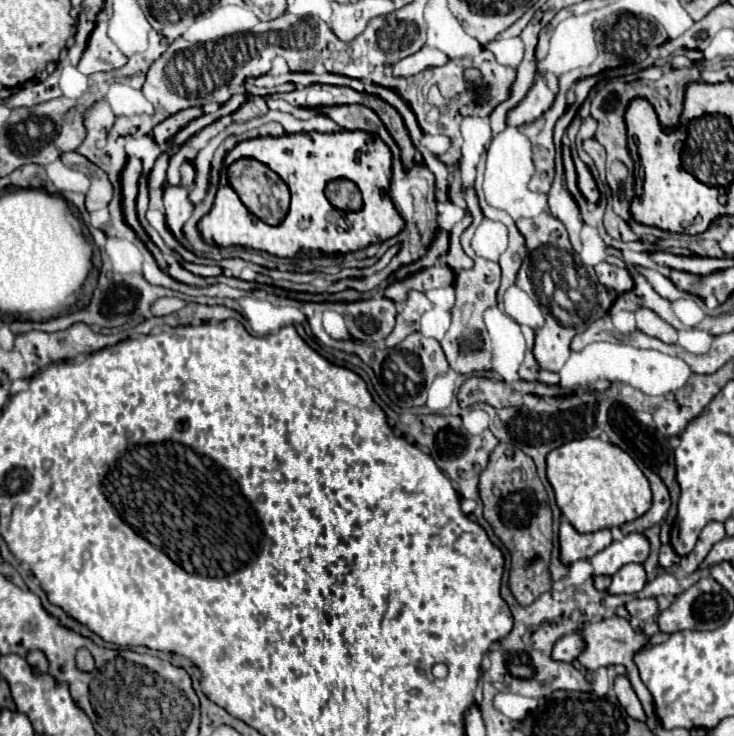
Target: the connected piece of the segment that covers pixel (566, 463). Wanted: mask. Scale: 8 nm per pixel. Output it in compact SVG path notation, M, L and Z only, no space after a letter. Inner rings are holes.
M585 437L573 439L547 455L547 479L553 485L561 513L579 533L593 533L605 527L621 527L647 513L651 507L649 481L637 463L621 447Z

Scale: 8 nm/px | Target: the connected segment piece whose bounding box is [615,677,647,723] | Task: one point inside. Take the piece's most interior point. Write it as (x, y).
(626, 695)

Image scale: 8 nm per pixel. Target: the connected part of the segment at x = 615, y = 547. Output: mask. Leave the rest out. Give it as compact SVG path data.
M629 533L621 541L613 541L609 547L591 557L595 575L613 575L625 563L643 563L649 557L649 539L643 533Z

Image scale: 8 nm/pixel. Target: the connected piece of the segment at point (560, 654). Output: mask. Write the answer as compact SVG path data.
M571 633L571 635L565 635L563 639L559 639L553 647L553 659L557 661L575 661L581 651L585 649L585 639L581 633Z

